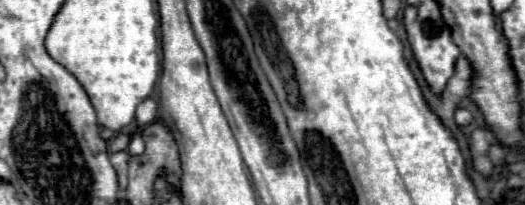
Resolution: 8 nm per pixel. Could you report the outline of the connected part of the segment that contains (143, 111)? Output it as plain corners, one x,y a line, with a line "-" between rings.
147,98
137,106
137,124
147,126
155,120
157,120
157,104
153,98

